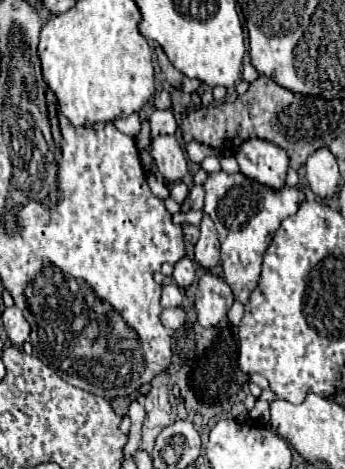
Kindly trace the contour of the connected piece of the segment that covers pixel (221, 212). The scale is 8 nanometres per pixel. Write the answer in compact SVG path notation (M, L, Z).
M210 173L206 183L206 203L200 211L188 211L188 213L176 213L172 216L174 223L180 225L198 225L198 219L202 219L204 213L210 215L210 219L216 225L218 239L222 243L222 269L224 279L230 285L234 299L240 303L248 301L248 295L258 285L260 279L260 265L262 255L268 249L278 225L288 217L294 215L304 201L304 191L300 185L282 189L270 189L242 173Z

